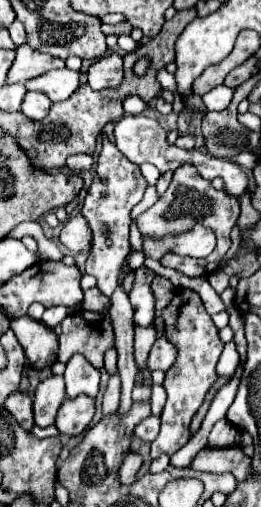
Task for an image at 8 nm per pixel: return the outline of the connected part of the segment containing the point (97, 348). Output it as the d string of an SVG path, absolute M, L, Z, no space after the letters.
M85 312L69 314L61 322L59 336L59 362L67 362L75 352L83 354L95 368L103 366L103 354L109 348L115 348L115 334L109 318L101 318L97 322L81 316Z

